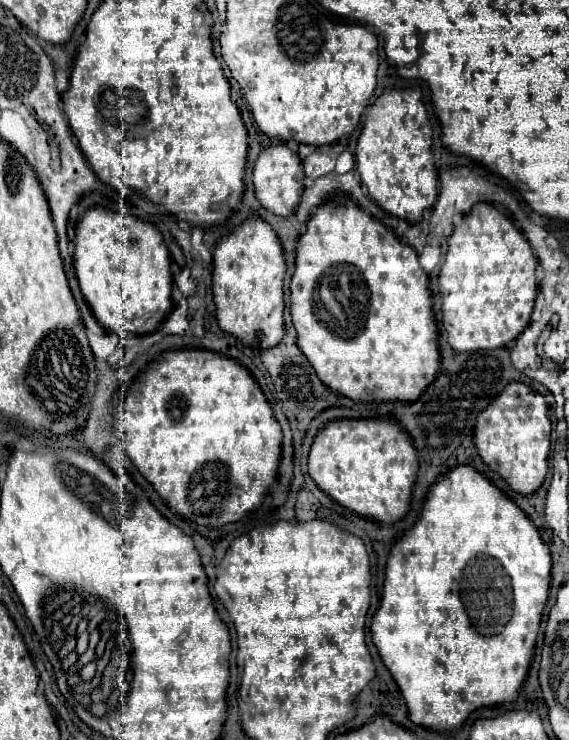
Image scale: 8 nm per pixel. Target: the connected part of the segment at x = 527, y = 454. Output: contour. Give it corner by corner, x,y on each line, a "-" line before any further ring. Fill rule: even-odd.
510,382
506,390
482,412
474,428
474,444
480,458
518,494
534,494
546,480
550,454
550,418
546,400
526,384

